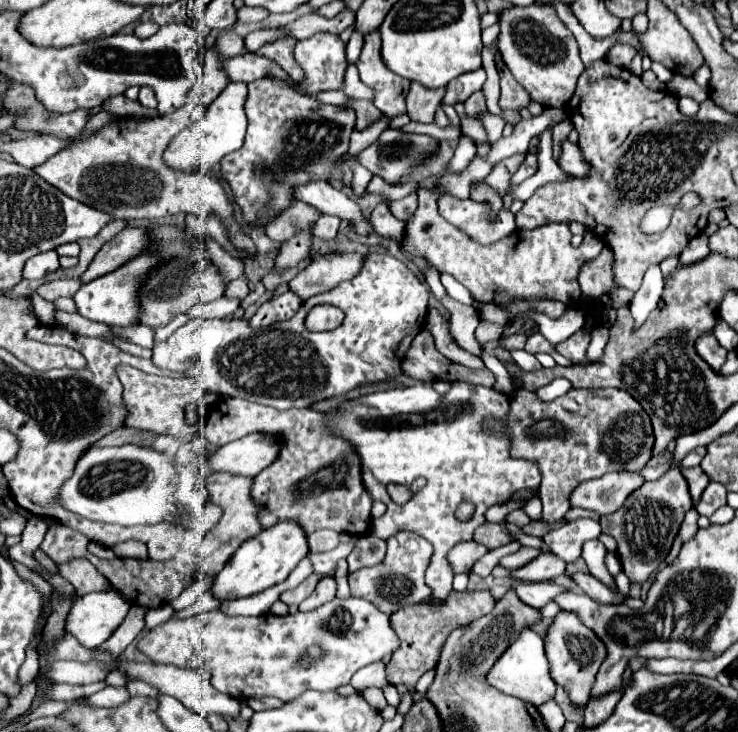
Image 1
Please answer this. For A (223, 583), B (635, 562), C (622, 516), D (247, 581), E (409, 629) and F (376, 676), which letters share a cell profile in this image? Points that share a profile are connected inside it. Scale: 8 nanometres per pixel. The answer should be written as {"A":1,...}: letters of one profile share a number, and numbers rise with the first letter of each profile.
{"A":1,"B":2,"C":2,"D":1,"E":3,"F":4}

